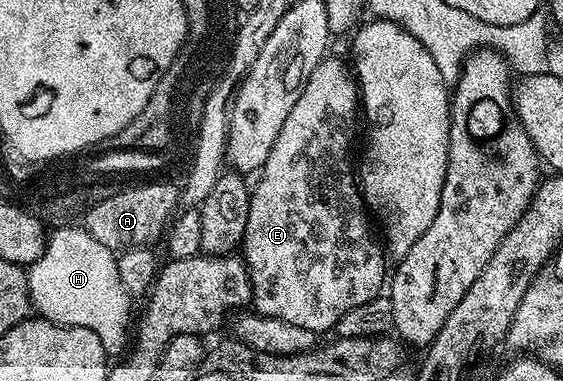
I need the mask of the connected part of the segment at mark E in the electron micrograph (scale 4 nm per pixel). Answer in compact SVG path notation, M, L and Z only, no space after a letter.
M324 57L313 69L313 73L309 73L309 77L303 82L303 88L297 97L297 105L293 105L289 117L285 117L285 125L281 125L281 133L277 133L277 141L273 141L273 149L269 149L269 157L265 161L265 165L260 167L257 172L259 180L251 187L249 221L241 244L241 258L247 264L249 281L251 282L251 303L254 310L267 318L280 318L281 321L304 326L305 329L313 330L316 333L330 332L337 325L337 321L341 321L342 315L349 313L349 309L353 309L357 305L365 305L365 301L376 299L384 290L389 279L388 256L385 254L384 244L380 240L378 243L374 233L371 232L371 223L367 220L369 211L364 204L357 175L353 170L353 163L351 167L351 138L355 135L355 118L360 118L361 115L359 85L348 64L346 67L341 60L331 58Z

